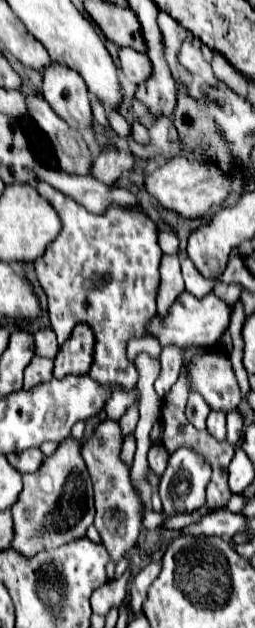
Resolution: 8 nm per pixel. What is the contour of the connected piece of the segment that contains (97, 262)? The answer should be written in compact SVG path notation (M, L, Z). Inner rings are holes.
M38 183L38 193L46 197L62 219L62 231L52 245L48 245L44 257L34 261L34 269L42 291L48 299L48 315L50 323L56 329L58 345L62 345L70 335L72 327L84 323L94 333L94 367L90 377L100 381L102 385L124 385L126 389L134 389L138 381L138 373L134 363L128 361L126 347L130 339L140 339L148 333L148 323L156 317L156 297L160 289L160 261L162 249L158 245L158 227L156 223L142 211L126 211L126 209L110 209L104 215L94 215L72 197L60 193L48 183Z

